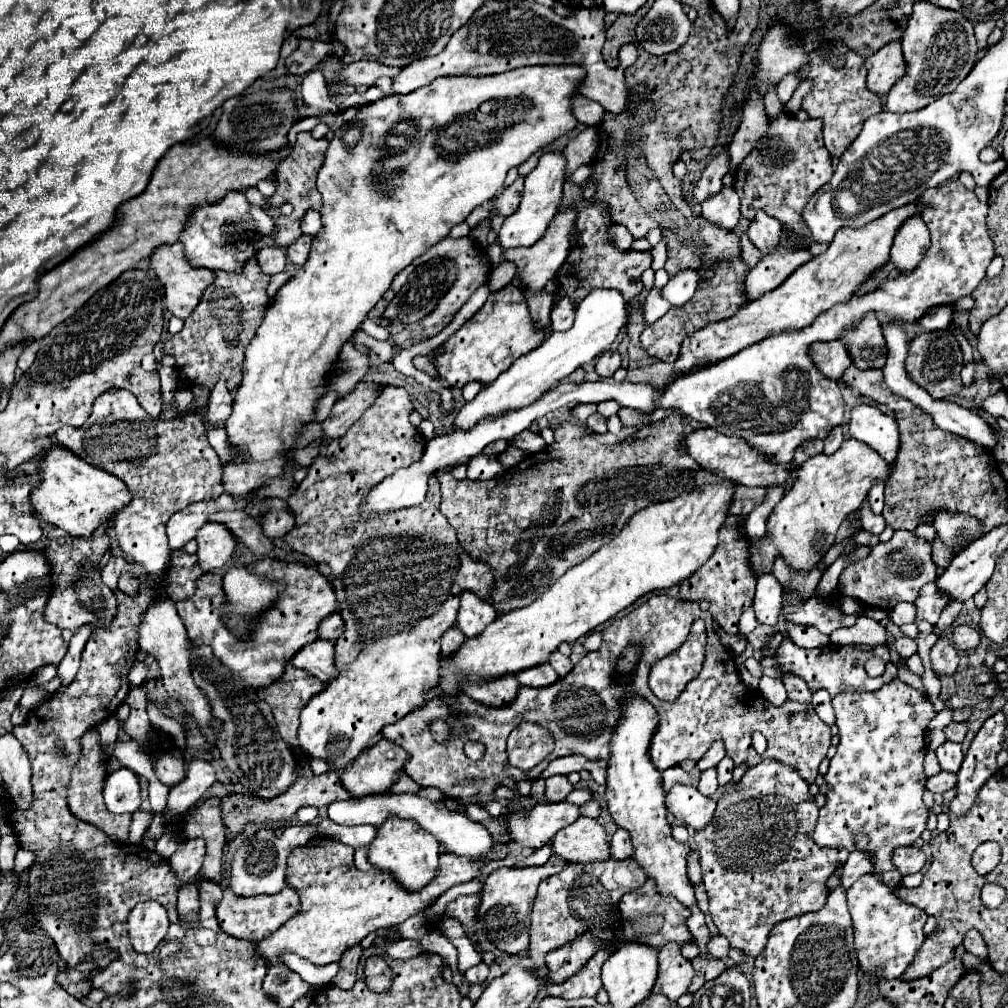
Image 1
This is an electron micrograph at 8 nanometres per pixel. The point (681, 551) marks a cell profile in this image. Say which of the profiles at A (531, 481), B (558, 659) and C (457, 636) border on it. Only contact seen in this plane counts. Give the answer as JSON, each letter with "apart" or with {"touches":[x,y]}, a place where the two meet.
{"A":{"touches":[608,542]},"B":{"touches":[550,654]},"C":{"touches":[455,651]}}

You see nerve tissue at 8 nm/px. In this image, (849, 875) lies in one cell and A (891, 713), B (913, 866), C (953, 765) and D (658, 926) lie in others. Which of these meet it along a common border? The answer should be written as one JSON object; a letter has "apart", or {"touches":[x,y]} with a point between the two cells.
{"A":{"touches":[867,856]},"B":"apart","C":"apart","D":"apart"}

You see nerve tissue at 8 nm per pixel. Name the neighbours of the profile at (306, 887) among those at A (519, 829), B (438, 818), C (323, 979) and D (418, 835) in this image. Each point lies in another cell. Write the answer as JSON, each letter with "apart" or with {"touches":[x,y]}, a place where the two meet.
{"A":{"touches":[511,812]},"B":{"touches":[467,855]},"C":{"touches":[305,958]},"D":{"touches":[402,884]}}

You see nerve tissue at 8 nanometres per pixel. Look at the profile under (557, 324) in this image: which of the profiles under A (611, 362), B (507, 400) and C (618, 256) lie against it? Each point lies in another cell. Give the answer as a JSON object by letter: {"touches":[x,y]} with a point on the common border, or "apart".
{"A":"apart","B":{"touches":[571,325]},"C":{"touches":[569,298]}}

